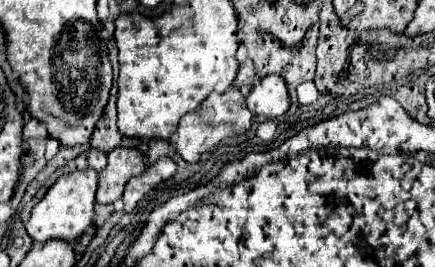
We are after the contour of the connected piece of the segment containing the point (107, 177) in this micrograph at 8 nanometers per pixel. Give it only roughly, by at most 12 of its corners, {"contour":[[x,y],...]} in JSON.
{"contour":[[115,148],[99,174],[97,204],[121,198],[129,178],[143,174],[139,150]]}

